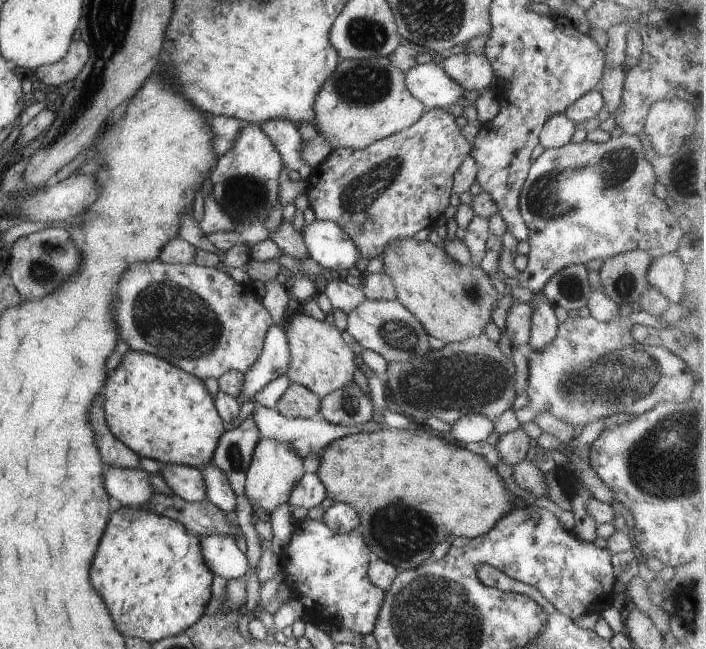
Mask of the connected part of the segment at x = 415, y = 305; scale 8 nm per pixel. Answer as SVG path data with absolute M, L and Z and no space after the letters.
M414 236L392 240L382 252L382 262L384 262L382 274L388 274L393 278L396 300L412 312L430 336L435 336L446 343L462 342L480 336L488 322L492 321L492 312L500 298L498 292L494 290L492 280L480 266L460 264L452 260L442 247L434 245L429 240L417 241Z

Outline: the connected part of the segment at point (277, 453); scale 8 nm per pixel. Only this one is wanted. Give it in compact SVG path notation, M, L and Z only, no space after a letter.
M260 437L252 453L248 472L246 472L244 491L252 508L259 507L266 514L271 515L276 508L289 502L293 488L305 473L304 460L292 446L274 438Z

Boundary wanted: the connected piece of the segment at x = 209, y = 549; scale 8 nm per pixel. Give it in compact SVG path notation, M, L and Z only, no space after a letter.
M198 536L206 566L215 574L228 580L240 578L248 572L248 558L236 545L234 536Z

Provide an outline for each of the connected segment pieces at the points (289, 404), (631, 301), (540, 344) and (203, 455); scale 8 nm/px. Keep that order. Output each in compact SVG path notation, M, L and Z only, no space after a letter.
M291 384L278 400L276 410L285 417L312 419L318 415L320 403L321 398L315 392L299 384Z
M633 250L603 261L598 271L603 293L618 306L634 306L638 303L640 294L650 287L646 278L648 266L653 261L650 254L643 250Z
M534 292L535 297L528 302L532 306L532 328L529 334L529 350L542 352L552 340L556 340L560 322L554 313L552 305L541 292Z
M128 351L116 369L108 374L104 382L103 409L108 430L122 444L125 444L141 458L157 460L162 464L180 464L199 468L206 486L206 498L216 508L225 513L236 510L236 494L224 471L212 462L218 440L225 433L224 421L214 406L214 397L210 394L204 381L172 366L167 360L150 353Z

